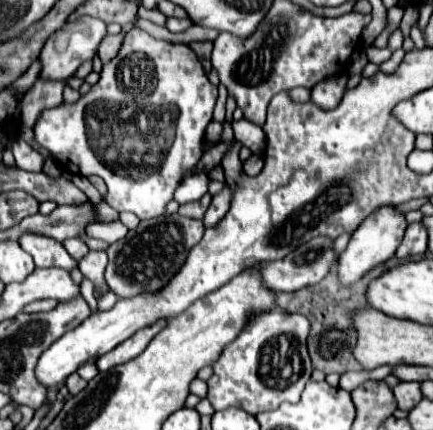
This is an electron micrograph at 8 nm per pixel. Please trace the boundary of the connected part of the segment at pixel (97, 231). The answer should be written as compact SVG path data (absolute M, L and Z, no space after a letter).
M115 220L115 222L91 224L91 228L87 230L87 236L91 236L91 238L101 238L101 240L105 240L107 244L113 244L113 242L125 238L125 234L127 234L127 228L125 228L119 220Z

